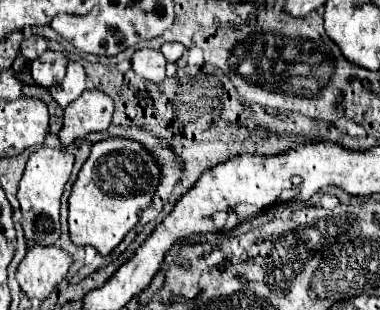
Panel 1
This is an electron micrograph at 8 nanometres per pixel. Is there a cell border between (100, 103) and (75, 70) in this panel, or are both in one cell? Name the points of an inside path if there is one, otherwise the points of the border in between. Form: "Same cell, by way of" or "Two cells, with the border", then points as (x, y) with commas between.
Two cells, with the border (64, 109), (66, 109), (70, 102), (73, 102), (80, 94), (87, 90)

